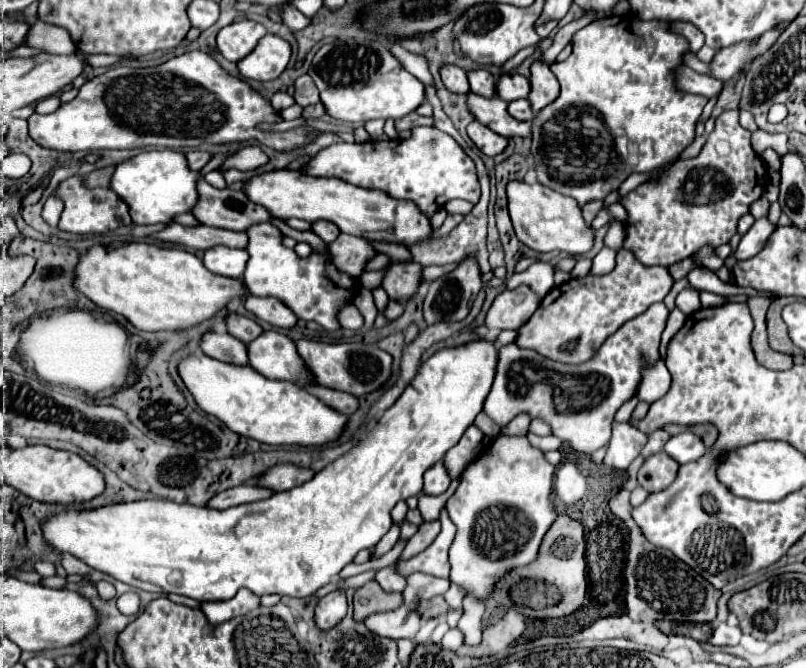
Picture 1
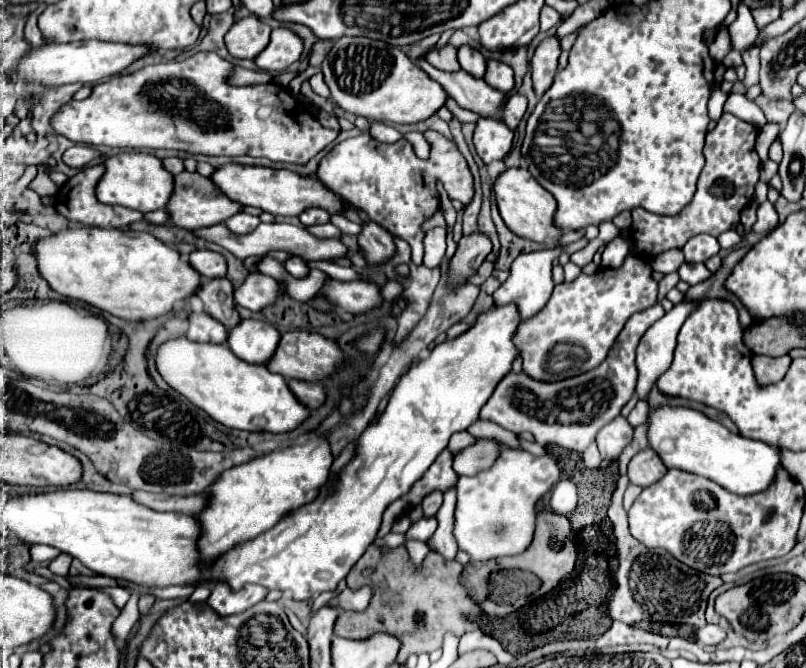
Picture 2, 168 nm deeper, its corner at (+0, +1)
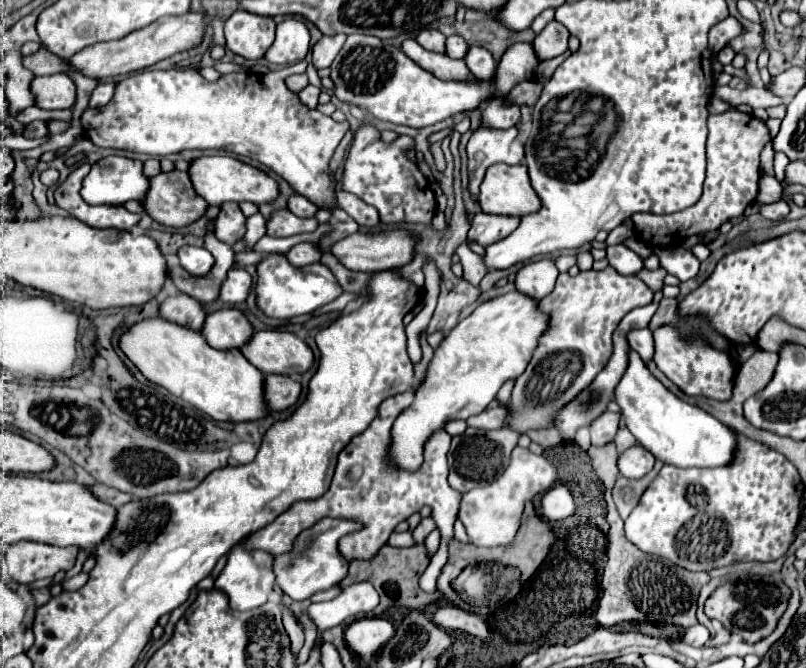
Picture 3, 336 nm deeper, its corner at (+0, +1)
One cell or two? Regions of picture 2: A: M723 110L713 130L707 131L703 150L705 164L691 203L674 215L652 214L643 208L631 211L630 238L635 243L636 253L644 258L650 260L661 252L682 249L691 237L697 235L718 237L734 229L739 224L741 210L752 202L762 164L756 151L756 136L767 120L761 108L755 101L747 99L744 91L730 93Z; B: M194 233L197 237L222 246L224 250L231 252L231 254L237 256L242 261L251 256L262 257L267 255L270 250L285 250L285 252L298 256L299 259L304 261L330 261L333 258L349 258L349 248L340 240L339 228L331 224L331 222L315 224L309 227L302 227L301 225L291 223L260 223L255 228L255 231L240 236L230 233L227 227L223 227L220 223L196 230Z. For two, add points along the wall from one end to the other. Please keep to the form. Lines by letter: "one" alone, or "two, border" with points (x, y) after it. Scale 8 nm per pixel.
A: two, border (724, 111), (749, 121), (758, 128)
B: two, border (306, 227), (309, 232), (320, 238), (339, 239)

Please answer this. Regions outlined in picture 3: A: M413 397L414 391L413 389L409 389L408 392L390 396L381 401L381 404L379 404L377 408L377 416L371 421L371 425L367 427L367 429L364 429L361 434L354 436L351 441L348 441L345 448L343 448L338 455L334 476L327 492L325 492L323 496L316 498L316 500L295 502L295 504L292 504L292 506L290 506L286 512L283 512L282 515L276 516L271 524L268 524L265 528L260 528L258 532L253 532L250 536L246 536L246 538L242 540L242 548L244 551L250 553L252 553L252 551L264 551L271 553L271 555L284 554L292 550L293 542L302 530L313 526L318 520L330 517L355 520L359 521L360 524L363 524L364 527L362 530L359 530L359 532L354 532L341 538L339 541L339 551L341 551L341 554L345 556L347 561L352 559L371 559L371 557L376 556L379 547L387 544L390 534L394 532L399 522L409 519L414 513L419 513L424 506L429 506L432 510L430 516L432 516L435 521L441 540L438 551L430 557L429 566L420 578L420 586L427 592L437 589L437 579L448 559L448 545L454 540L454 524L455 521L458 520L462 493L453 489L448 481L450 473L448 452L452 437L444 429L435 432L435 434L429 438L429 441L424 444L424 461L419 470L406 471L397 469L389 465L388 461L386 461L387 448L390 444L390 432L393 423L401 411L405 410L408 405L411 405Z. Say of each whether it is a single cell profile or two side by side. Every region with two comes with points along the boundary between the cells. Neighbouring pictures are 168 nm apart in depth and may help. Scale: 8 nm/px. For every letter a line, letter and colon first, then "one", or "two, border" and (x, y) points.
A: one

